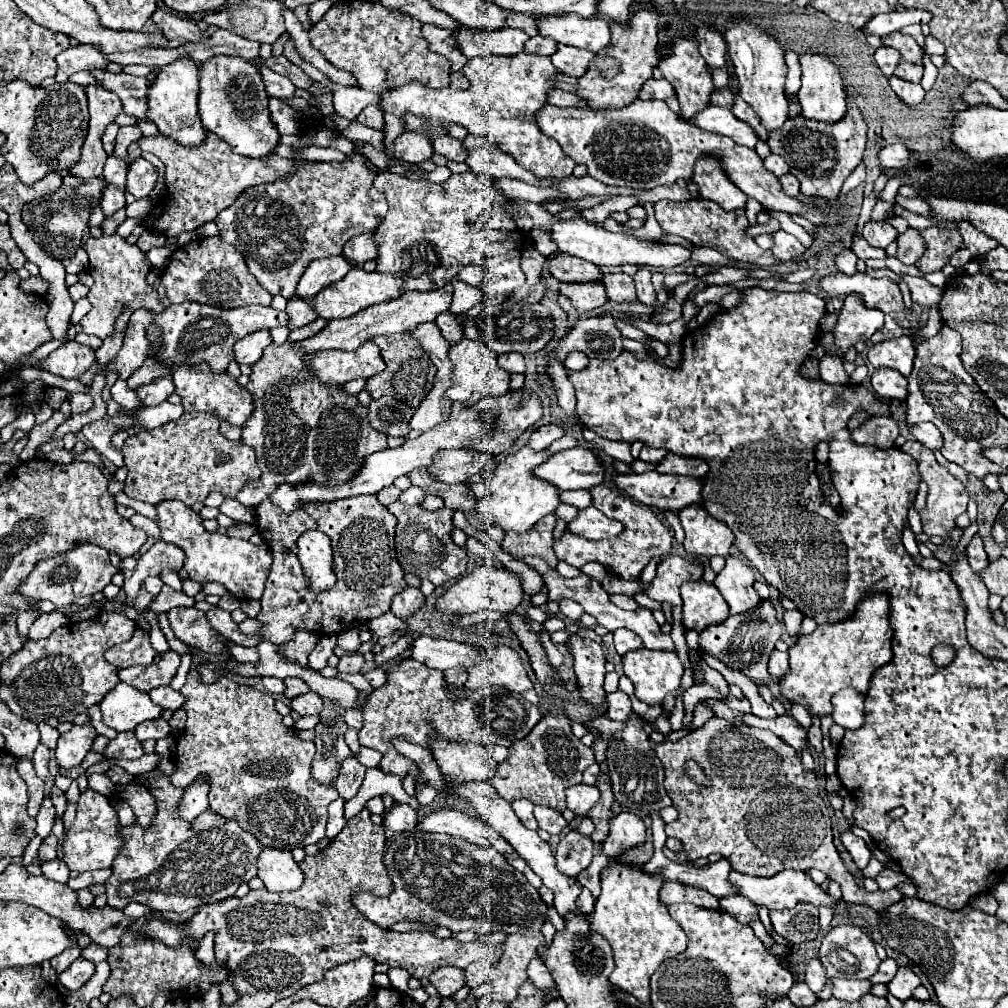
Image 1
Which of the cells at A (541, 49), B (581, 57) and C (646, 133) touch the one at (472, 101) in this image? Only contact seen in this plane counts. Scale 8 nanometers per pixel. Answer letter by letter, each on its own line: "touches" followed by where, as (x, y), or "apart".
A: touches (536, 54)
B: touches (553, 65)
C: touches (552, 137)

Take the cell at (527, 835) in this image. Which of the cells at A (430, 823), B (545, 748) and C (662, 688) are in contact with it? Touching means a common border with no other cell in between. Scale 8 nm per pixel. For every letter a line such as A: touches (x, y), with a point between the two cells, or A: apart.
A: touches (497, 833)
B: touches (499, 793)
C: apart

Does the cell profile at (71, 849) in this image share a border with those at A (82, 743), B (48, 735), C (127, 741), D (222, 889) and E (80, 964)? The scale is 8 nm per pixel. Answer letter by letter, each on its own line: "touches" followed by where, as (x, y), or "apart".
A: apart
B: apart
C: apart
D: touches (121, 846)
E: apart

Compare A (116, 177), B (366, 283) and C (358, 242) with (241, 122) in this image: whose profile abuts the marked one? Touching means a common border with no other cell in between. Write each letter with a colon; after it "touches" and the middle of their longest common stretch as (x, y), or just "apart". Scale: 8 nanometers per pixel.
A: apart
B: apart
C: apart

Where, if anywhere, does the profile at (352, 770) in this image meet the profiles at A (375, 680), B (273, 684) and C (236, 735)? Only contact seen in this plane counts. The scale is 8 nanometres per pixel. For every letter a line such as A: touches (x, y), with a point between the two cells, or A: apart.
A: apart
B: apart
C: touches (336, 791)

